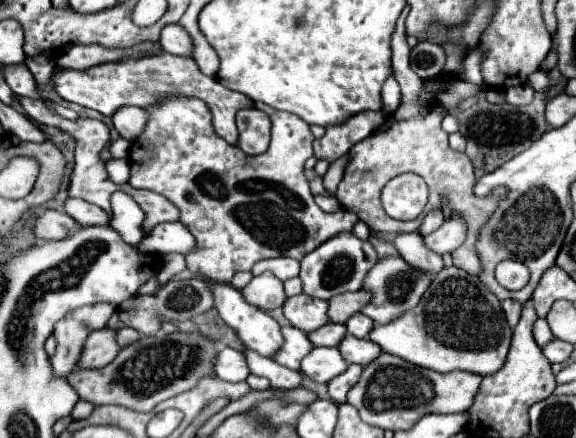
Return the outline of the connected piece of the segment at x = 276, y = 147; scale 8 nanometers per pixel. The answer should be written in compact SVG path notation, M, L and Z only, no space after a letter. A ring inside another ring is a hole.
M163 97L155 105L145 107L145 129L129 149L129 185L135 189L157 191L179 207L179 221L185 223L197 239L197 249L185 257L187 269L195 275L221 283L229 283L237 271L251 271L251 267L261 259L303 259L309 251L319 247L323 239L329 239L339 231L351 231L357 221L357 215L351 215L345 209L325 213L313 201L313 193L309 191L309 183L303 175L303 163L313 157L315 141L309 125L301 123L297 115L293 117L285 111L275 111L265 103L257 103L257 107L269 115L273 125L271 145L261 155L245 155L221 139L213 129L211 109L205 101L195 97Z

